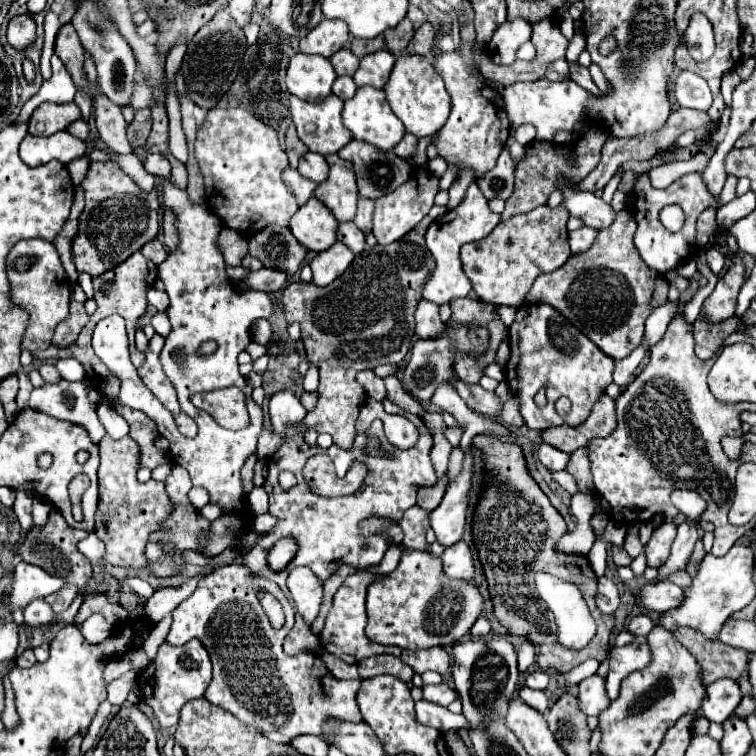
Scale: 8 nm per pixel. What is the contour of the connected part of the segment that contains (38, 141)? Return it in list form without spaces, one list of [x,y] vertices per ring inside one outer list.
[[[68,132],[52,134],[50,138],[38,138],[28,134],[20,142],[20,158],[28,166],[40,166],[48,164],[50,160],[60,160],[62,164],[68,164],[80,156],[86,154],[86,144]]]

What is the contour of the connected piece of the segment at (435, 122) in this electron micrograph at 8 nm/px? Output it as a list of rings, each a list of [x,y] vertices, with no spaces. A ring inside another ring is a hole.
[[[400,54],[392,68],[390,80],[384,86],[384,92],[392,112],[402,120],[406,132],[418,138],[438,132],[450,114],[450,100],[448,100],[444,82],[436,72],[436,68],[432,66],[432,62],[424,56]]]

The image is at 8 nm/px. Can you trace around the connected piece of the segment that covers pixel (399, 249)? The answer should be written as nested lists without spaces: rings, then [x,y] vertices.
[[[426,216],[416,228],[412,228],[404,238],[374,248],[366,248],[360,252],[350,268],[336,278],[328,286],[316,286],[312,282],[292,282],[284,288],[282,304],[286,322],[298,322],[302,328],[302,340],[306,346],[306,352],[310,356],[310,362],[320,368],[320,386],[318,386],[318,406],[308,412],[302,420],[302,426],[298,424],[298,430],[306,432],[314,428],[316,432],[328,432],[334,438],[334,444],[342,450],[350,450],[354,444],[354,424],[358,418],[358,410],[364,404],[366,390],[356,382],[356,372],[364,368],[374,368],[378,364],[400,364],[414,340],[414,312],[416,306],[422,300],[422,286],[426,284],[426,278],[434,270],[434,256],[430,250],[426,250],[424,234],[430,226],[432,218]]]

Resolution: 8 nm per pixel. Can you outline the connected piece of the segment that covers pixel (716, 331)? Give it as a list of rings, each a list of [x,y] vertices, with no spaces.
[[[728,318],[726,322],[720,322],[718,326],[706,326],[706,322],[696,320],[693,325],[694,338],[696,338],[696,356],[702,360],[712,358],[718,348],[722,346],[722,342],[736,332],[736,328],[742,324],[740,318]]]

